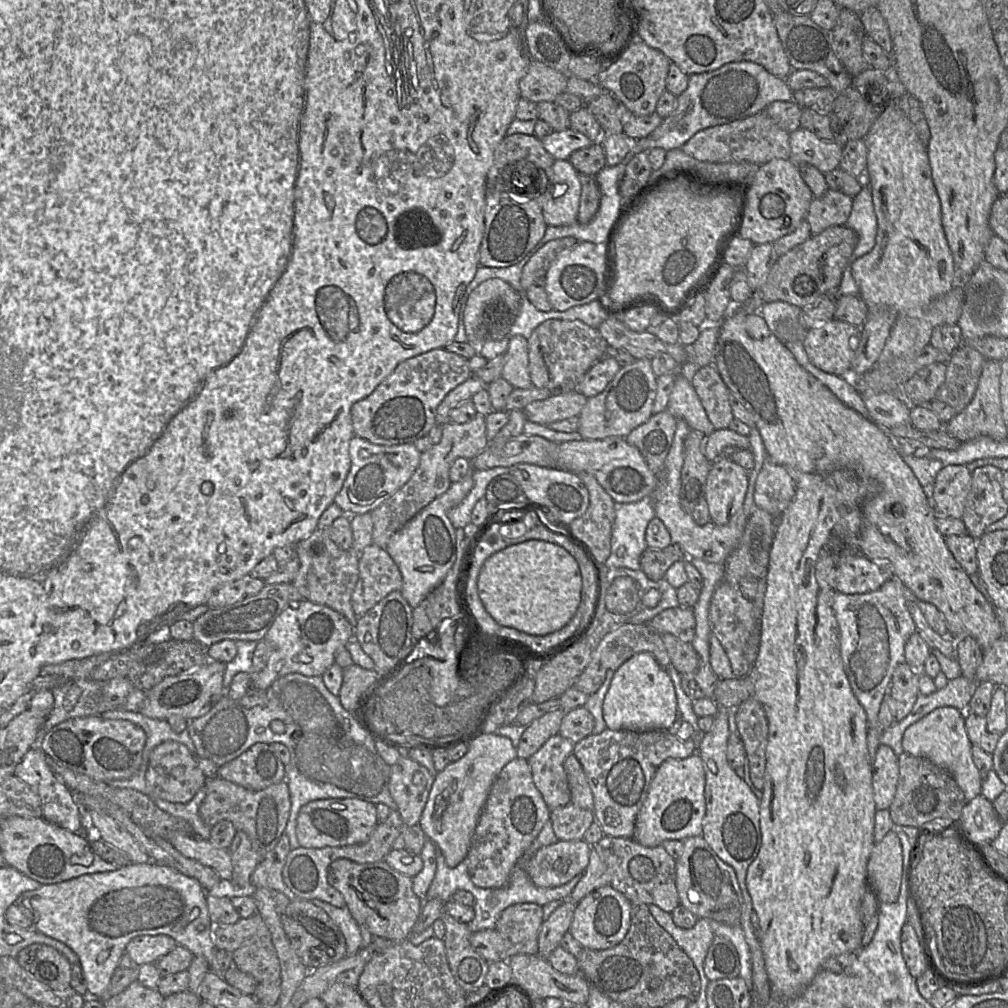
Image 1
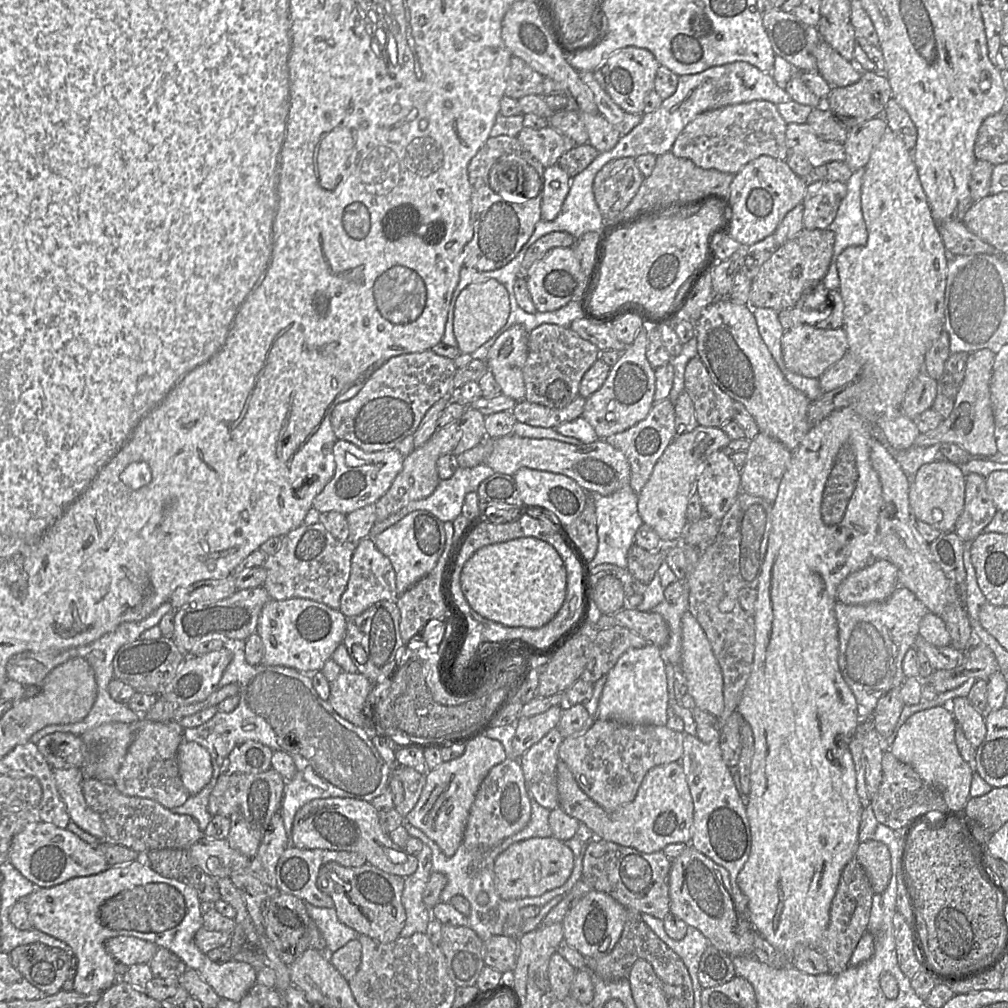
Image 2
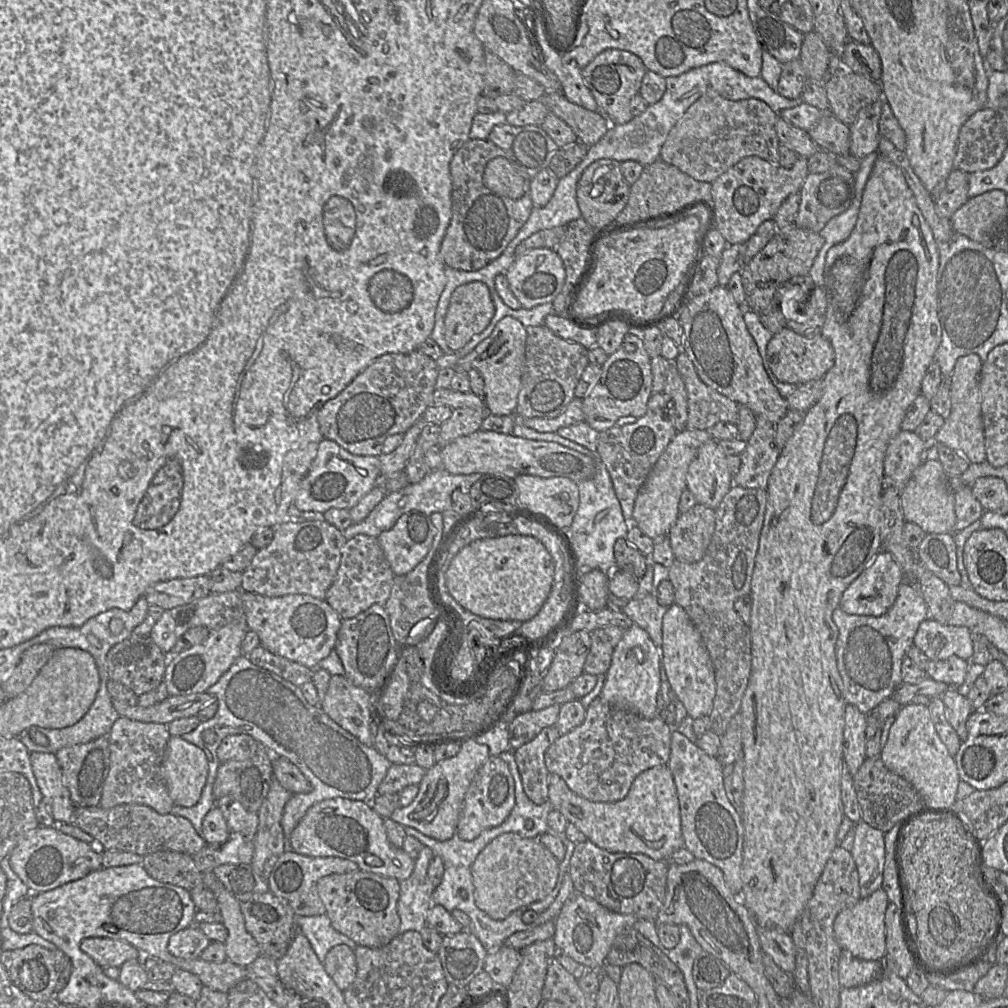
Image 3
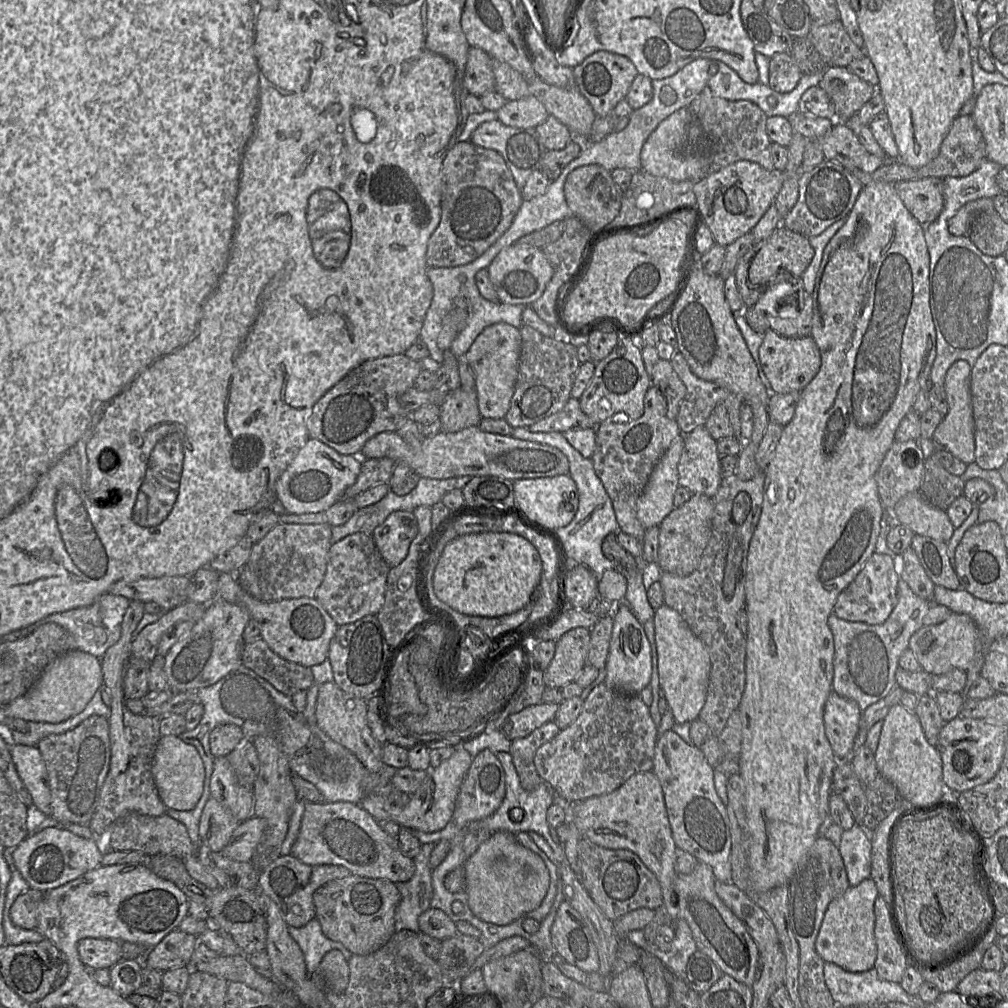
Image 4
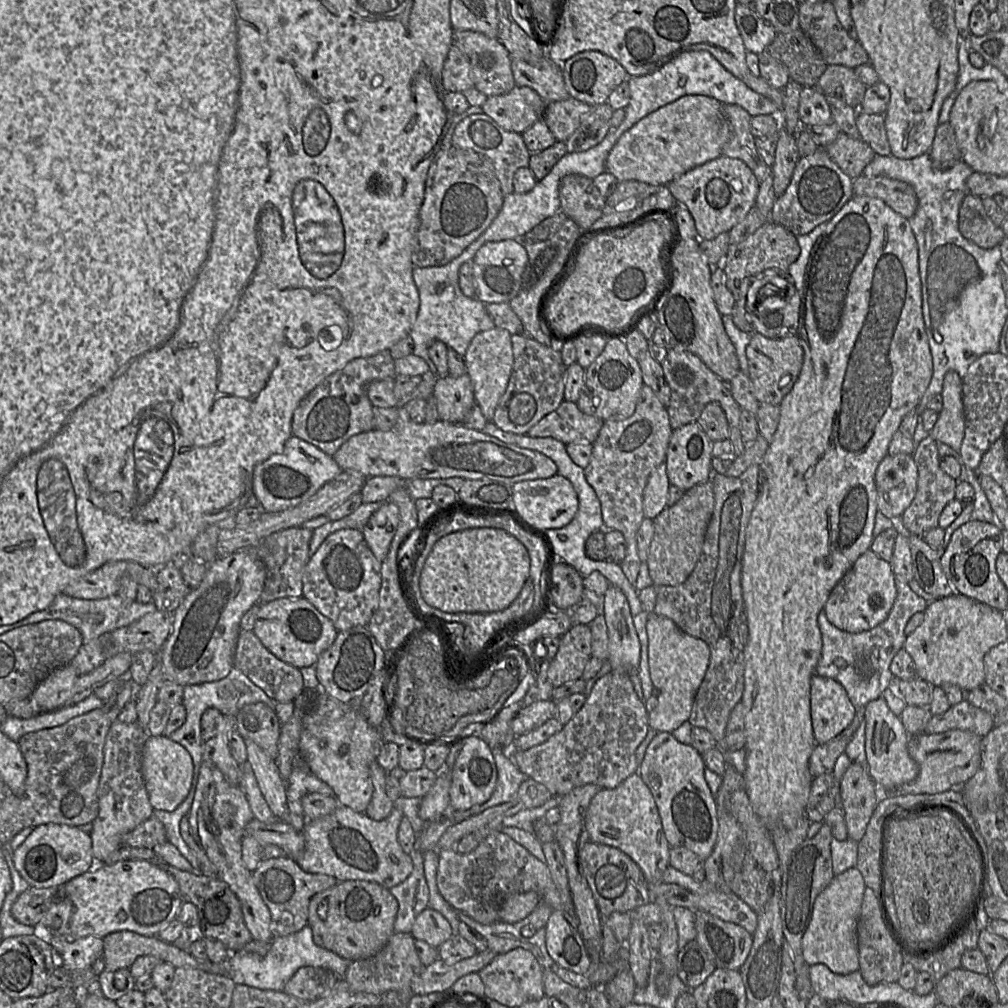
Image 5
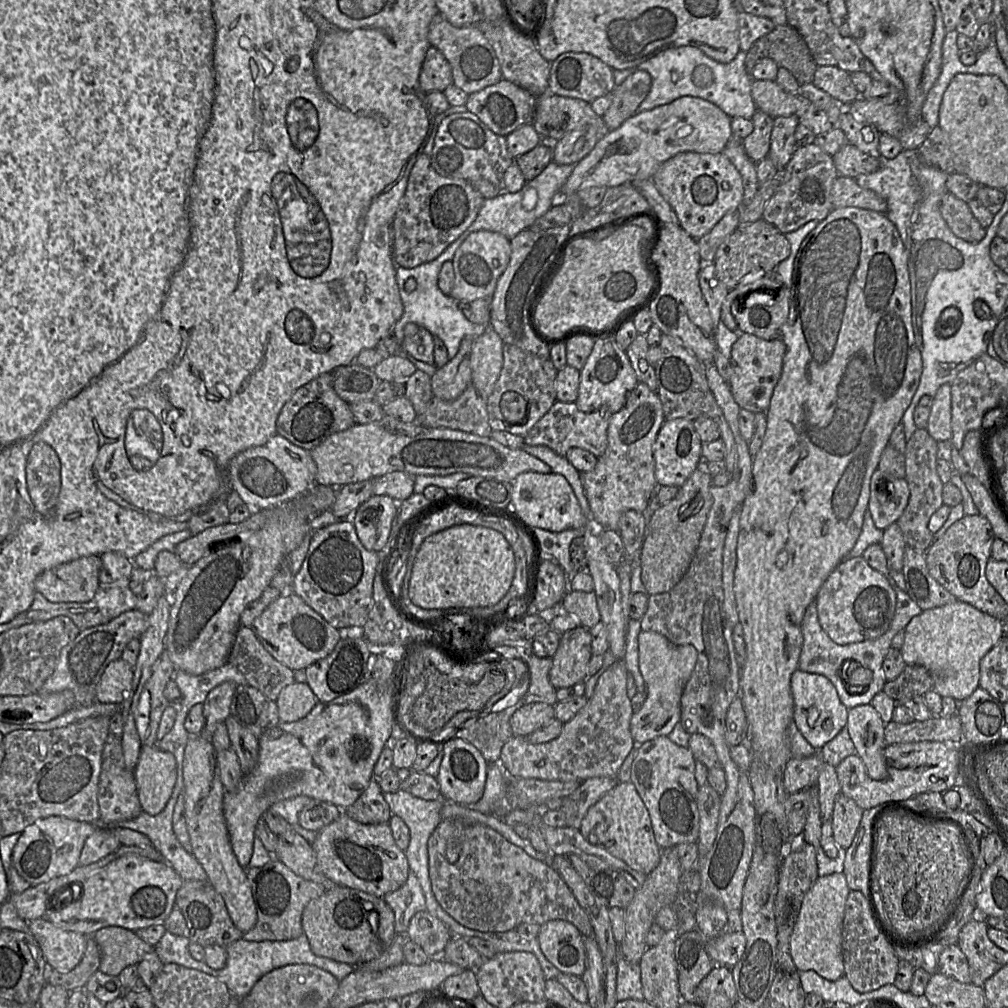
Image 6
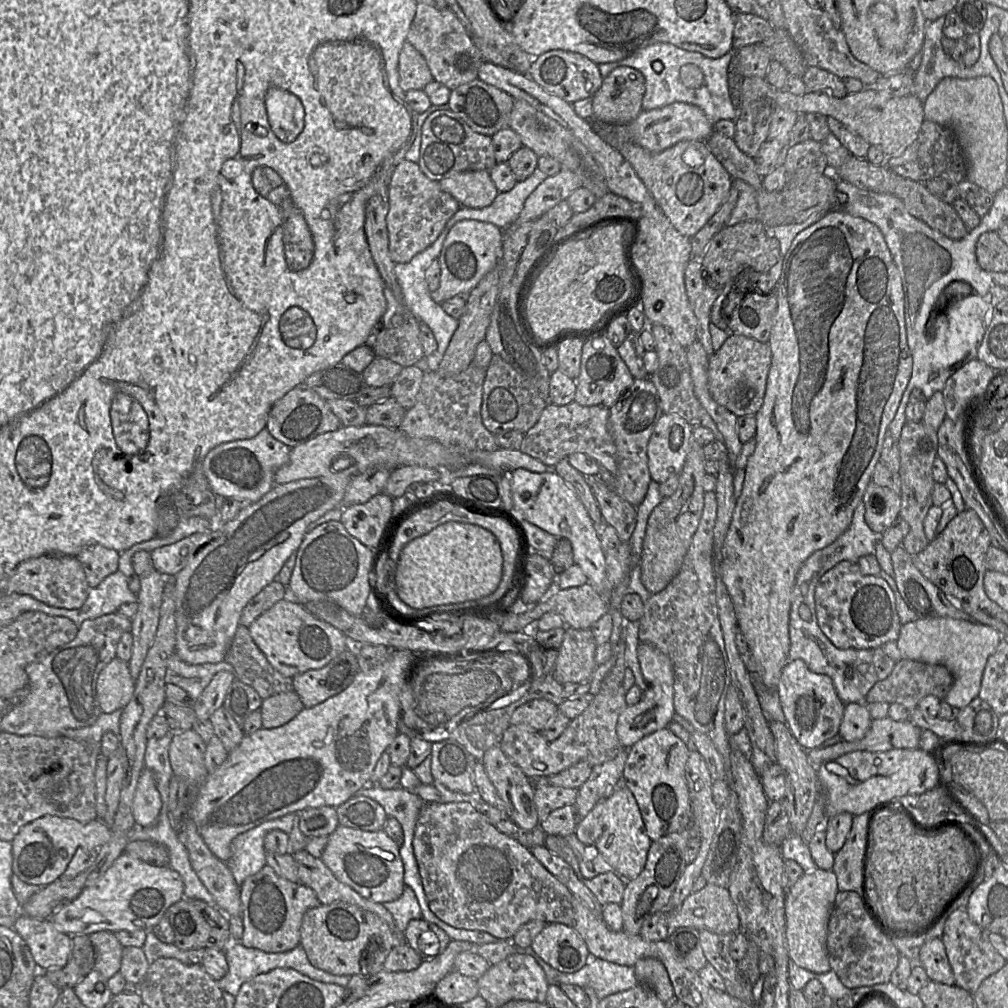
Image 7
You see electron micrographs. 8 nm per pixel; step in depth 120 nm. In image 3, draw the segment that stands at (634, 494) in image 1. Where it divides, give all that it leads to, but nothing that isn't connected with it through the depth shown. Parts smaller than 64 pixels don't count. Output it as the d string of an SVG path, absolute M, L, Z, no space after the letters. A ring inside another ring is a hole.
M478 430L441 445L442 468L451 474L502 473L510 478L533 475L566 477L579 483L596 471L596 459L555 442L530 440L494 431Z

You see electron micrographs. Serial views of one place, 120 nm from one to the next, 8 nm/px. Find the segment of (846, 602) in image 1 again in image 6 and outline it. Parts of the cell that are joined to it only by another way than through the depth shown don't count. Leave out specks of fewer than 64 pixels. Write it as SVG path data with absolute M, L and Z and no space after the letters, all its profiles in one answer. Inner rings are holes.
M887 575L888 581L897 595L896 610L888 630L881 636L846 645L836 644L822 629L817 613L816 600L812 601L803 616L800 629L803 635L803 644L799 656L799 669L809 673L820 674L827 677L835 686L841 702L848 708L871 704L874 696L883 690L887 682L882 669L883 660L891 648L893 637L903 630L910 620L923 611L899 586L895 586L892 578ZM858 667L868 668L873 673L873 678L867 687L857 687L853 682L853 673Z

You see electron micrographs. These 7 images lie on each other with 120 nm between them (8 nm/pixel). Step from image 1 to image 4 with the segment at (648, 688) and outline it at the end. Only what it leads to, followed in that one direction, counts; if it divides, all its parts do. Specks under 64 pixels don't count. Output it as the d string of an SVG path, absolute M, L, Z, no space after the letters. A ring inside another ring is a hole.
M615 603L612 614L613 629L606 661L604 683L616 690L638 694L649 685L652 674L652 656L649 640L642 624L635 618L625 603Z

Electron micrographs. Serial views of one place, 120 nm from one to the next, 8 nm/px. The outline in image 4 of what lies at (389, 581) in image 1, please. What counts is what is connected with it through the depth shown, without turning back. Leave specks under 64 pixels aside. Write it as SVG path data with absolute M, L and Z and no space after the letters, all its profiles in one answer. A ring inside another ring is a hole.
M348 535L331 545L325 576L314 598L338 626L353 623L367 615L377 615L384 603L389 569L378 552L372 535Z

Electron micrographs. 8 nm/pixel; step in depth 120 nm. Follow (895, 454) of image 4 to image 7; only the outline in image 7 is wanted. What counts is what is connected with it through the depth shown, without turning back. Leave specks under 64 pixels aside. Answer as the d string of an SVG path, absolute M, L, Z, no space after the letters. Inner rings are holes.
M871 480L865 489L862 503L867 525L876 535L881 535L899 516L901 496Z

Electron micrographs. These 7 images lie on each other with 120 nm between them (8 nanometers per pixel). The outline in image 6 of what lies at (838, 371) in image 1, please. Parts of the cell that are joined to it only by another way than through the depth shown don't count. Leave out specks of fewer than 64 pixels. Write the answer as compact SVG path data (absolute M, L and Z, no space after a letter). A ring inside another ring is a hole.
M743 333L733 344L730 357L731 393L740 408L753 413L766 412L783 369L786 345L782 339L765 340L753 334Z

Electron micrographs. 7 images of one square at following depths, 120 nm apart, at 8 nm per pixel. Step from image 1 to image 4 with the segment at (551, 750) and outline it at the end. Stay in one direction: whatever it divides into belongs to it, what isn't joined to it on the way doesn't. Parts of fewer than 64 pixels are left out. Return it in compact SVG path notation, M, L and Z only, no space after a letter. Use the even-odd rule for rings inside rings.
M551 720L536 728L526 737L511 741L510 754L521 786L525 790L532 791L544 781L537 773L534 756L538 748L555 737L560 730L555 721Z

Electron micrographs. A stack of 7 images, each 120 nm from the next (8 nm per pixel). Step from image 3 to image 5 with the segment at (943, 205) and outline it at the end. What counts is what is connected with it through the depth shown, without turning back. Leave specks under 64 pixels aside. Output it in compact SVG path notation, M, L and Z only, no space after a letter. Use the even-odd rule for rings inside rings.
M863 175L853 180L854 196L867 196L884 201L895 212L910 219L916 212L918 199L913 187L887 177L868 178Z

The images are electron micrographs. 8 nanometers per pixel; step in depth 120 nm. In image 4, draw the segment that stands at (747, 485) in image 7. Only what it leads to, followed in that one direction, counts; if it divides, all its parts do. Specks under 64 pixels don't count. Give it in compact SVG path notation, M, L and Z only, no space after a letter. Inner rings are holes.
M871 183L863 186L844 225L826 245L816 274L812 298L812 328L810 336L821 354L821 367L812 381L800 392L792 420L784 426L774 454L765 468L762 506L758 523L752 534L747 556L745 578L745 608L747 612L745 687L738 706L741 717L741 751L739 774L745 788L745 817L749 829L748 862L752 887L767 892L787 885L802 856L819 837L819 827L829 816L829 797L837 757L826 737L823 712L825 702L833 691L833 634L827 620L839 593L857 576L865 562L875 552L880 533L883 506L876 483L876 472L895 441L896 430L912 409L920 390L927 385L936 356L936 331L930 310L930 257L923 231L924 225L908 211L893 184Z

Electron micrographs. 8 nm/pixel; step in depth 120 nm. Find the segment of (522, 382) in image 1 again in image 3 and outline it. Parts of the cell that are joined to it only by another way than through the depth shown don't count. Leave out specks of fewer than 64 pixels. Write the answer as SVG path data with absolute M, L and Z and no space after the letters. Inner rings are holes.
M506 316L496 324L486 339L451 367L458 373L467 373L471 369L480 372L484 379L483 399L488 414L515 414L525 363L526 338L526 327L516 318Z

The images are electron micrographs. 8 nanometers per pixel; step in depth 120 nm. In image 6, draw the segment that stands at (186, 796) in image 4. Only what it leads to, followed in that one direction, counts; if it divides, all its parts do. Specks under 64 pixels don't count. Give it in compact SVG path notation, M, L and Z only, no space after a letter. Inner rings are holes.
M155 745L142 746L134 776L142 811L150 815L162 812L177 779L174 755L160 750Z

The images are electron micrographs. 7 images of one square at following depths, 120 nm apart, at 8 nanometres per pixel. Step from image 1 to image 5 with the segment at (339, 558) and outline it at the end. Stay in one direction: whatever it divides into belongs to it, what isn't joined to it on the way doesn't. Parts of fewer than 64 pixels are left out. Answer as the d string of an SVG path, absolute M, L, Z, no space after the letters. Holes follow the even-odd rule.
M291 527L277 531L262 541L254 549L262 560L266 569L266 580L259 603L267 603L279 598L301 597L302 577L311 558L309 543L313 530L300 527Z

